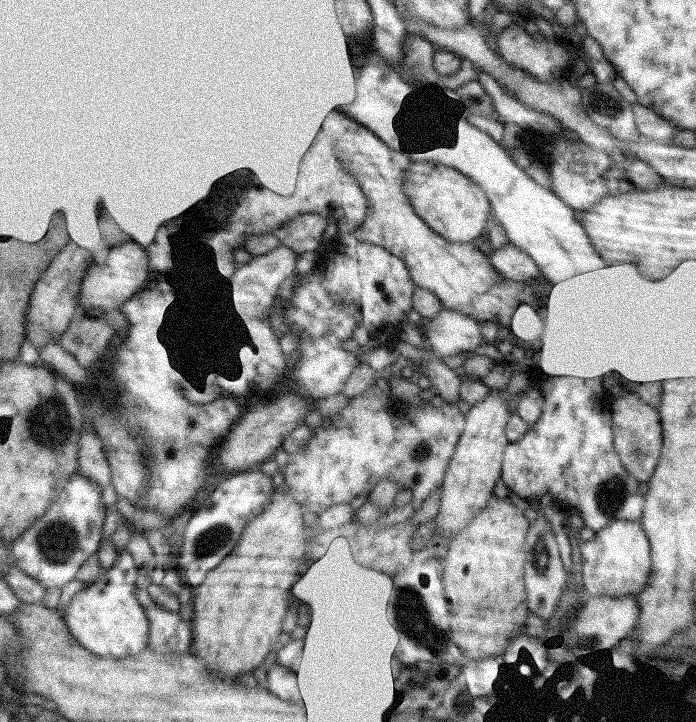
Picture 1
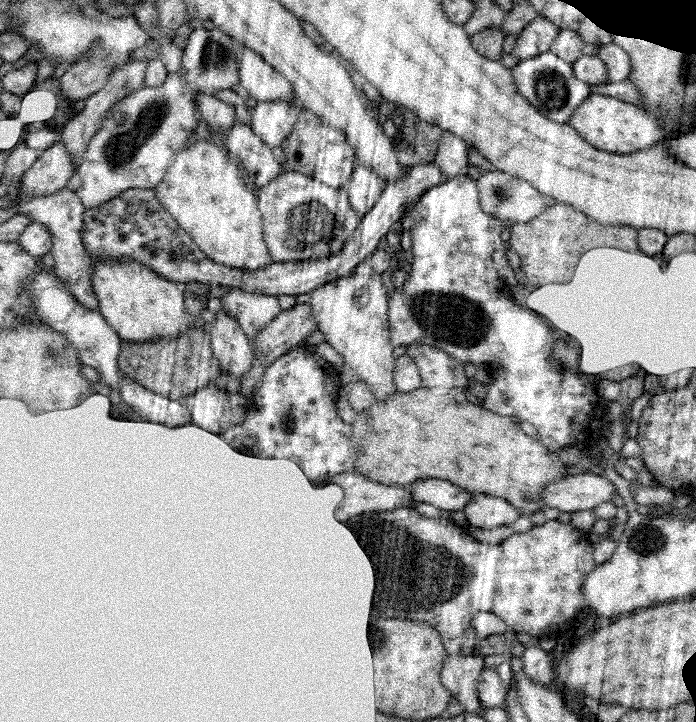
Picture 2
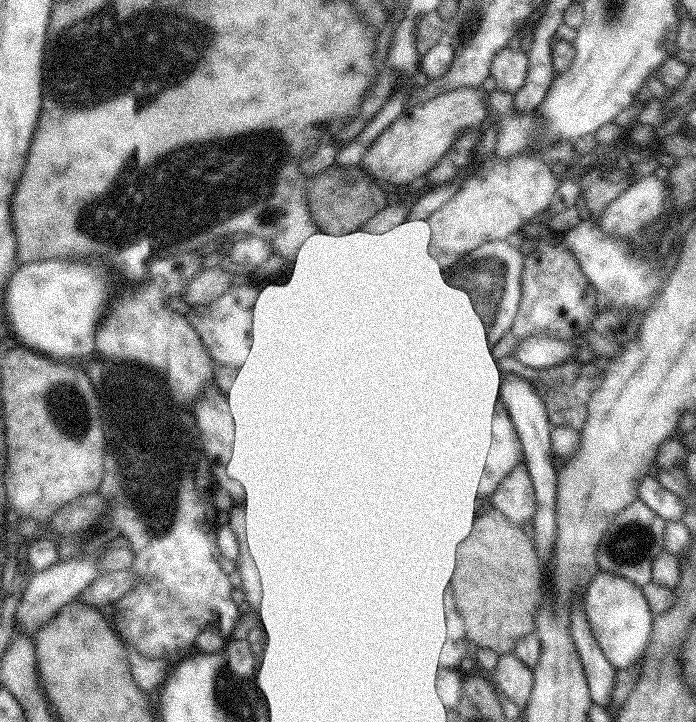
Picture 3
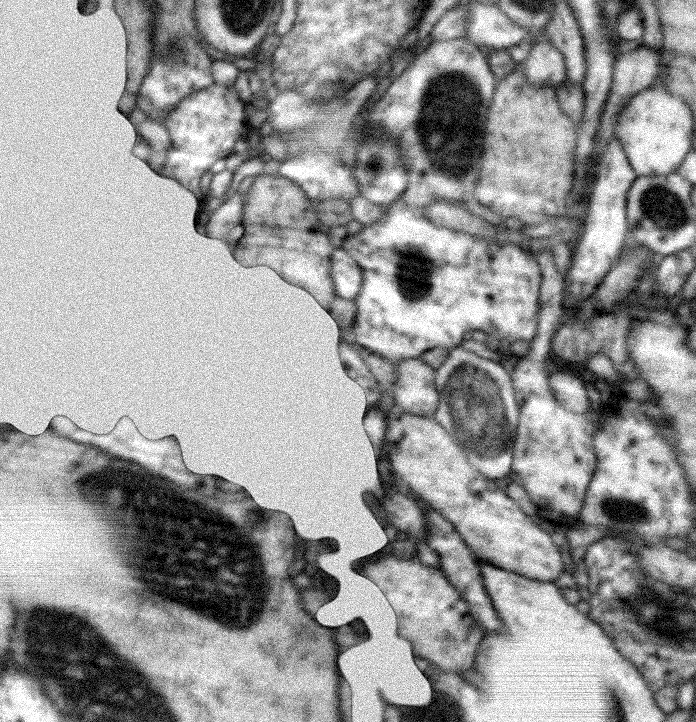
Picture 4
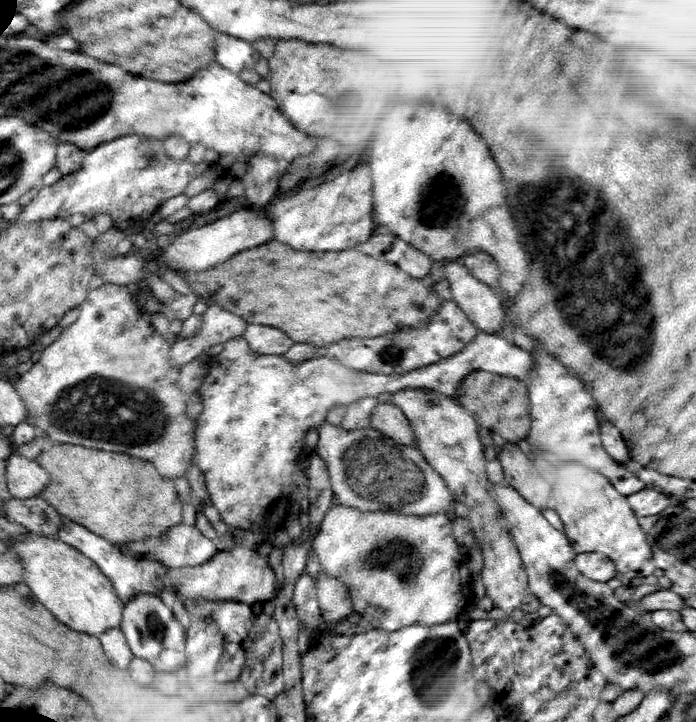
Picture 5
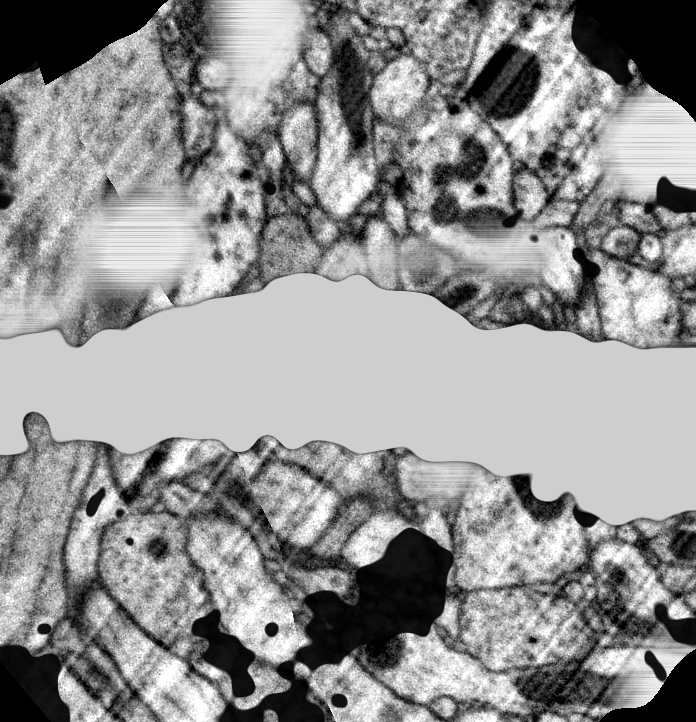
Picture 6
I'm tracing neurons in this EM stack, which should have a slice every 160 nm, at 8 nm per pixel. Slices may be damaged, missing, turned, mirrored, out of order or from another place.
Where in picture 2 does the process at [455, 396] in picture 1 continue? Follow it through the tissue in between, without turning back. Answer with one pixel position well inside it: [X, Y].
[291, 327]

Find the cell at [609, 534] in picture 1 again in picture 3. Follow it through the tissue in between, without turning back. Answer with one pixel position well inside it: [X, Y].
[617, 615]

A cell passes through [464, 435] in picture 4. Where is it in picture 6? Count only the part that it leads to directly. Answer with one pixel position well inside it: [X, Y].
[422, 270]

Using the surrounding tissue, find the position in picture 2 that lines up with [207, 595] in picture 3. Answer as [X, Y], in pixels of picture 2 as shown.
[564, 543]

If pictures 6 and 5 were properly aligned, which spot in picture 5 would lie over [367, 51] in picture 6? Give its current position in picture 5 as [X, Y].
[551, 596]

